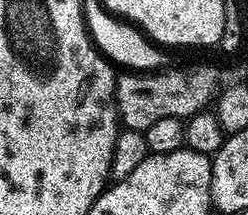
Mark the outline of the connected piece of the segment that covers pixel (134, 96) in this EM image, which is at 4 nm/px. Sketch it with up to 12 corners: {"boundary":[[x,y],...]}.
{"boundary":[[211,69],[123,71],[122,128],[192,117],[214,102]]}

